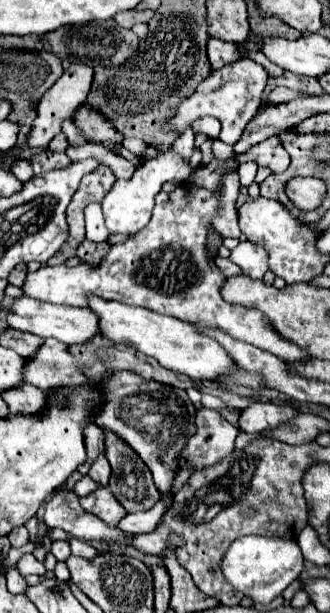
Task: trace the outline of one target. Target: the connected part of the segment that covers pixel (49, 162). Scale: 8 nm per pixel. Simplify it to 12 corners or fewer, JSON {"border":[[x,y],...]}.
{"border":[[53,150],[33,156],[33,172],[63,168],[71,164],[67,154]]}

